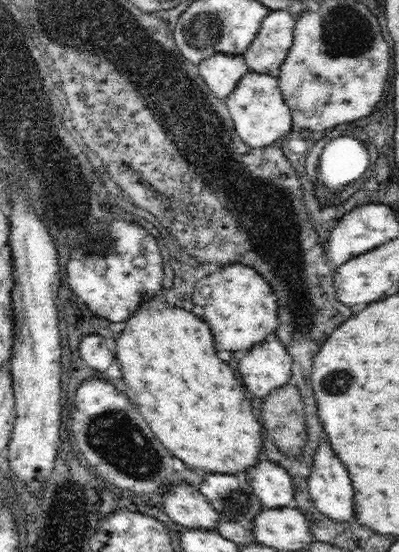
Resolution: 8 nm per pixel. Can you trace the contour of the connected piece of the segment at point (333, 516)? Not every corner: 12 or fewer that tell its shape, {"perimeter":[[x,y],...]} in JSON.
{"perimeter":[[327,441],[308,479],[317,511],[329,521],[353,517],[353,485]]}

